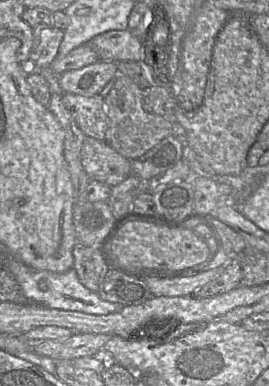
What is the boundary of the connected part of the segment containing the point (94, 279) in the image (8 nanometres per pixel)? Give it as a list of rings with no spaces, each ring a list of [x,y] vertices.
[[[76,243],[73,248],[74,266],[80,282],[89,290],[98,290],[110,270],[98,247]]]

